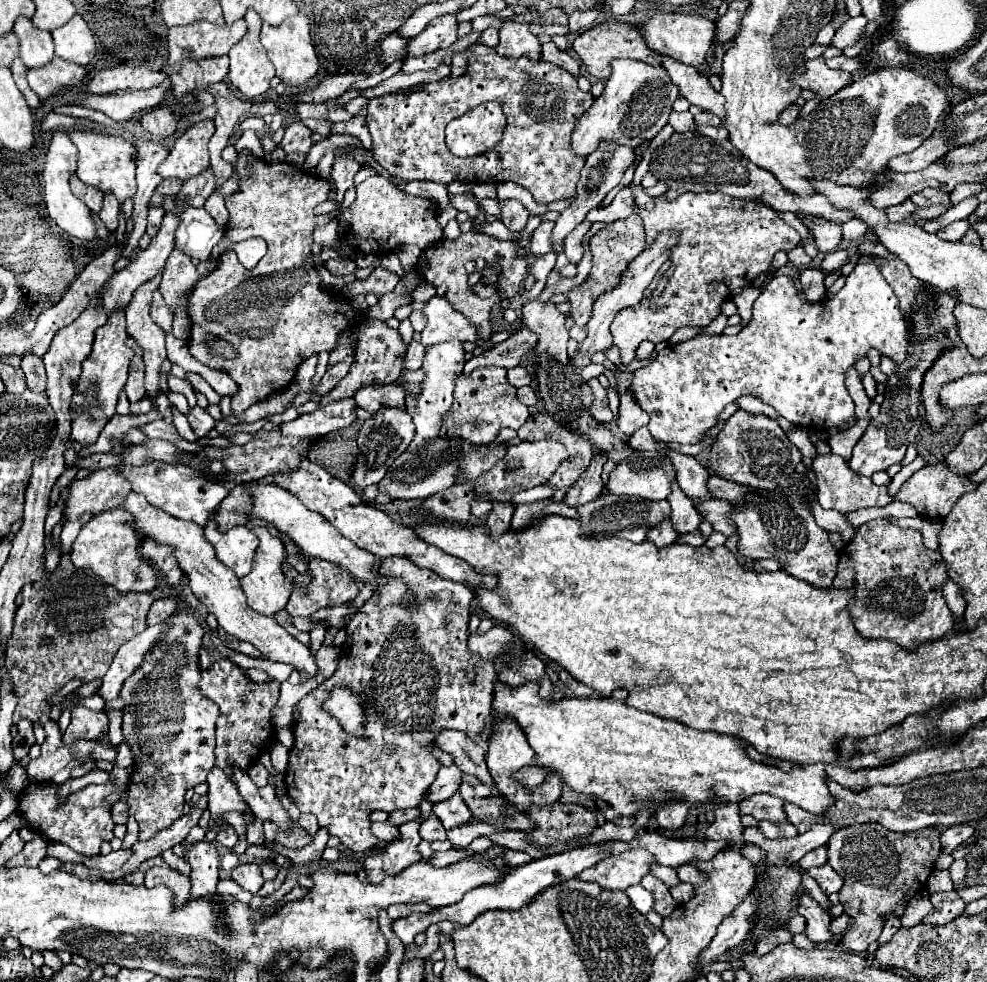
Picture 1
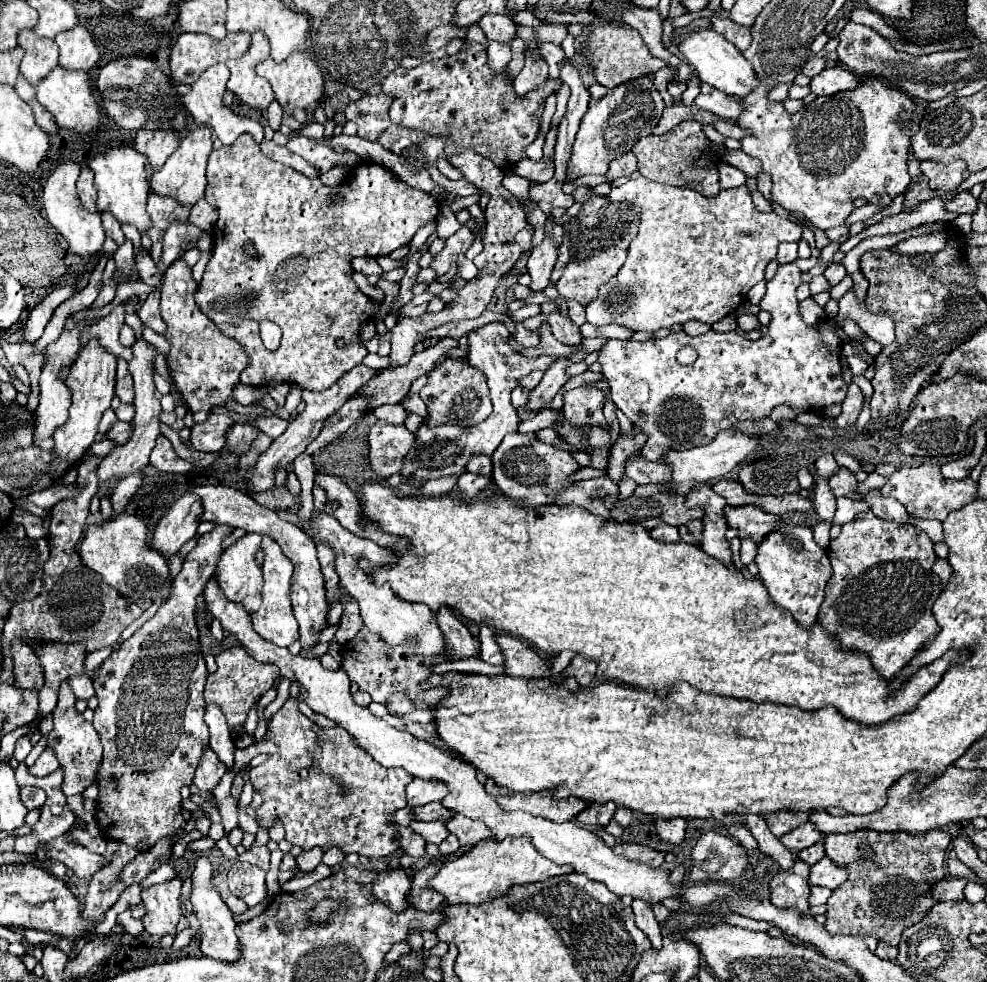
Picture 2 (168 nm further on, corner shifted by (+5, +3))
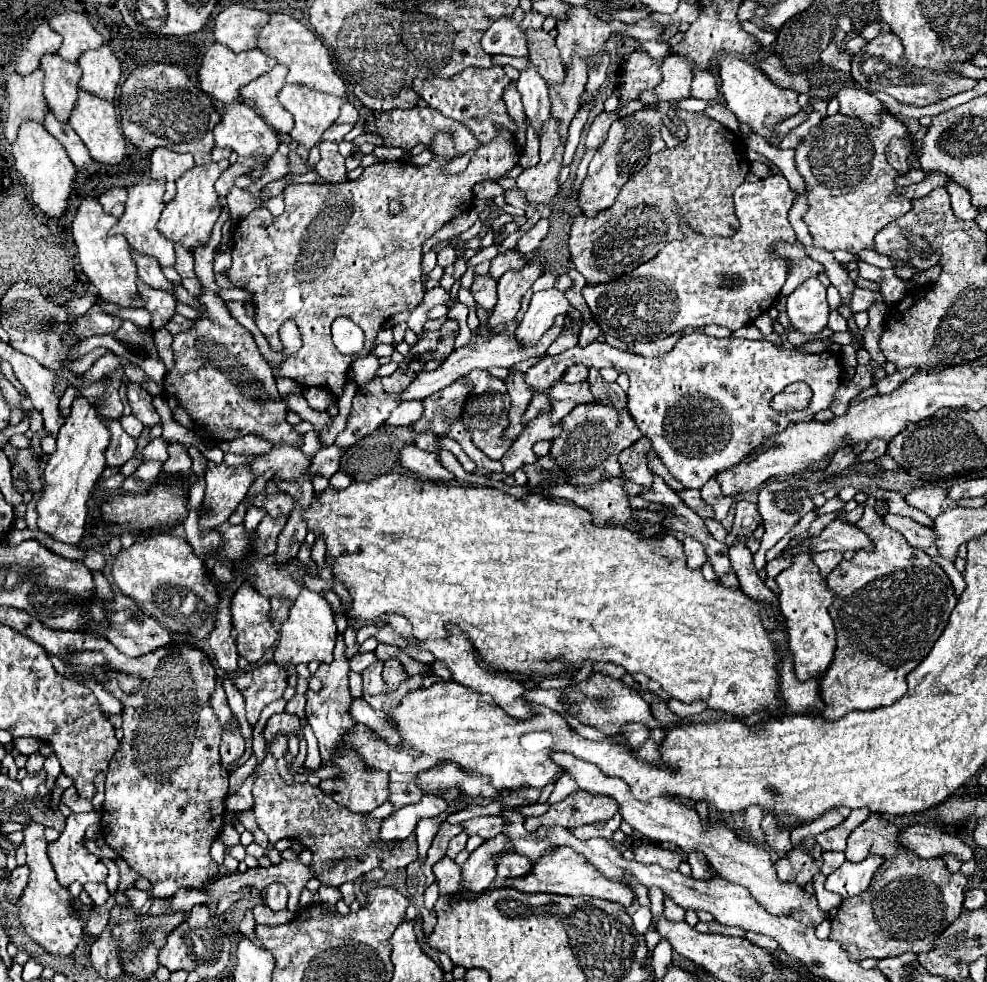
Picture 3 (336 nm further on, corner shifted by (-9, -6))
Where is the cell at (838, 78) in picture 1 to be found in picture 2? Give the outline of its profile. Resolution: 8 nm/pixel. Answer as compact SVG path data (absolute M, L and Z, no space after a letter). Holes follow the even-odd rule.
M841 66L825 68L821 74L815 74L809 82L809 88L817 96L833 96L843 90L853 90L859 84L857 76Z

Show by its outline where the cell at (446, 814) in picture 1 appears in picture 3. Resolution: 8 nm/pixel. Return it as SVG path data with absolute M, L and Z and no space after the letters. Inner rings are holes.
M501 853L497 857L495 885L503 885L507 879L523 879L523 875L527 875L527 871L531 871L533 865L533 859L527 859L519 853Z

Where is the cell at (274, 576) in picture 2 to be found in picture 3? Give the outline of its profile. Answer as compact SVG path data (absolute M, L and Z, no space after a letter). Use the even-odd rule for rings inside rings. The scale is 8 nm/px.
M303 589L289 611L289 619L281 625L281 637L275 647L275 663L283 669L299 663L311 663L311 661L331 663L335 639L337 639L337 625L329 603L321 595Z

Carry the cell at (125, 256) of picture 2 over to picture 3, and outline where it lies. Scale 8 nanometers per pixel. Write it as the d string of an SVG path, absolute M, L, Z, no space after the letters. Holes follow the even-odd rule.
M139 281L139 291L141 291L141 297L145 299L145 309L153 313L151 327L155 331L163 329L165 321L175 315L175 299L173 299L173 295L169 295L165 291L153 291L143 281Z

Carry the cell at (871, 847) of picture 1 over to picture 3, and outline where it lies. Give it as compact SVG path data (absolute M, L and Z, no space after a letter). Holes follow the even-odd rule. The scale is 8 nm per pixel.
M871 813L871 817L861 827L857 827L847 839L845 857L849 861L861 861L867 855L883 855L887 859L875 873L871 885L859 897L845 899L839 913L831 919L829 939L839 941L841 947L847 949L847 955L851 961L861 961L867 957L873 957L873 959L897 957L897 955L903 955L909 951L913 951L913 953L931 951L935 937L941 935L963 911L967 877L951 875L949 869L945 867L943 859L919 859L919 855L915 855L913 851L909 851L897 843L897 835L899 835L899 827L895 827L891 821L883 819L883 815Z

